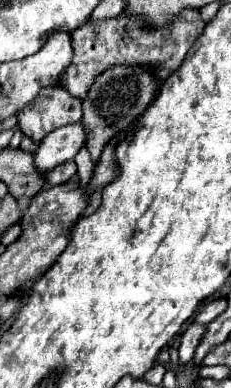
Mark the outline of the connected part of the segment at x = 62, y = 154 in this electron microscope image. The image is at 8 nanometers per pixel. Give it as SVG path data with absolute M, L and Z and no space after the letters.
M75 122L75 124L67 124L63 128L57 128L55 132L47 134L35 156L35 166L39 168L39 172L49 172L55 166L59 166L61 162L73 160L75 154L79 152L79 148L85 144L87 140L87 130L83 126L83 122Z

